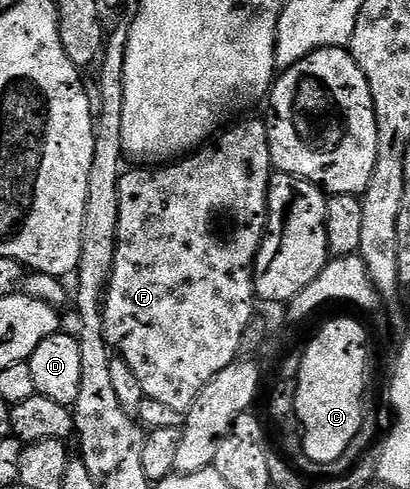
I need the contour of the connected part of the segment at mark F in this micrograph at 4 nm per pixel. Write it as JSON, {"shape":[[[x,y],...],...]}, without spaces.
{"shape":[[[242,122],[239,126],[231,125],[225,132],[219,133],[209,144],[197,152],[173,163],[163,164],[157,168],[130,168],[118,181],[120,192],[120,224],[118,225],[118,243],[110,284],[106,287],[104,305],[102,307],[102,331],[106,341],[132,368],[140,388],[144,388],[147,398],[168,404],[168,408],[176,408],[180,412],[189,410],[191,404],[200,396],[200,392],[210,383],[212,376],[228,364],[236,361],[240,354],[240,336],[244,336],[244,328],[256,317],[254,302],[254,261],[266,234],[266,213],[268,212],[268,192],[270,191],[270,141],[266,131],[267,123]]]}

